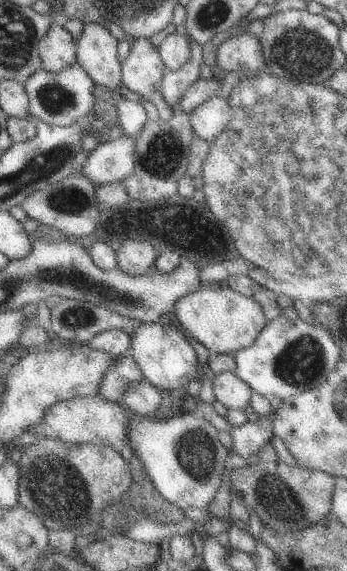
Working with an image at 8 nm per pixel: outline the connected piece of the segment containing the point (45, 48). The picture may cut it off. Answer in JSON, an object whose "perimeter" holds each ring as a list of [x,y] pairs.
{"perimeter":[[[56,18],[39,42],[42,69],[59,73],[73,65],[77,44],[75,37],[63,26],[63,21]]]}

